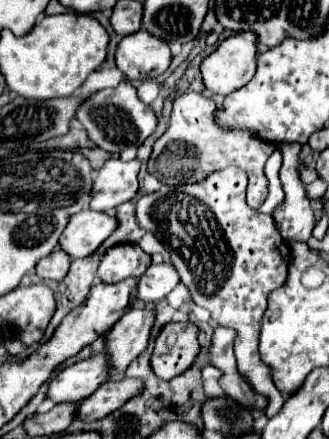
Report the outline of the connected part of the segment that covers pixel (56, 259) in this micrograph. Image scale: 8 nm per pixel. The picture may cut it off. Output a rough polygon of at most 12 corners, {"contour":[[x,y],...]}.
{"contour":[[62,249],[50,253],[34,271],[40,279],[66,277],[70,257]]}

